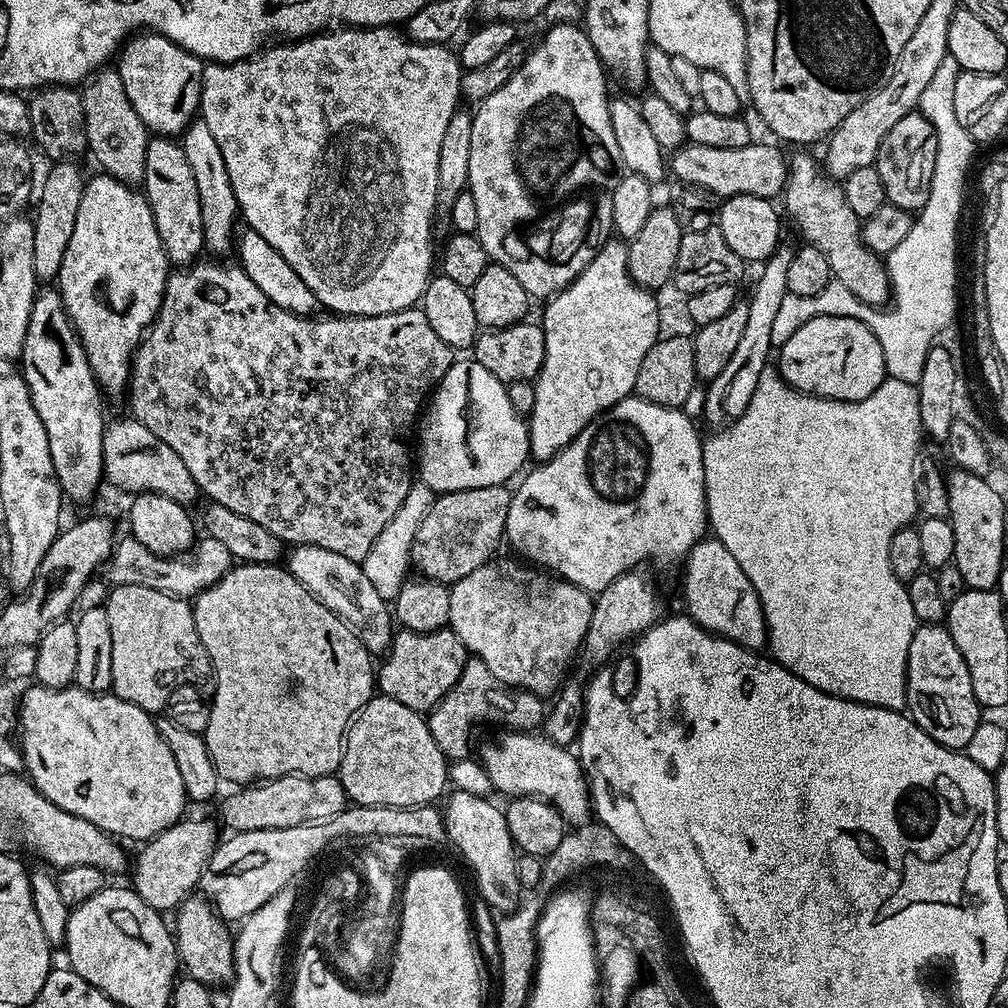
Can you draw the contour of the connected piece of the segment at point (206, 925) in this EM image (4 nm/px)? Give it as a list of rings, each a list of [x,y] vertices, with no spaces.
[[[193,894],[175,909],[176,924],[174,923],[174,939],[178,953],[179,963],[189,977],[203,984],[215,986],[215,984],[231,985],[234,974],[234,958],[232,946],[233,933],[228,933],[229,925],[217,915],[216,909],[205,899],[203,895]]]

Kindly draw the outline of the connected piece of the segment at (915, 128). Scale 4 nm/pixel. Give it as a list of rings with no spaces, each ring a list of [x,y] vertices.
[[[914,110],[901,118],[897,124],[890,129],[890,134],[882,138],[882,146],[878,146],[876,163],[874,167],[878,170],[878,178],[882,178],[884,195],[887,203],[894,206],[902,206],[909,210],[919,210],[926,206],[926,198],[930,198],[930,182],[934,178],[934,162],[938,154],[938,138],[934,126],[924,117],[923,112]]]

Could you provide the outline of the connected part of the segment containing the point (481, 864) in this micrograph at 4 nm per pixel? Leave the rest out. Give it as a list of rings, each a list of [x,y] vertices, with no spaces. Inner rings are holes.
[[[457,790],[452,794],[452,797],[447,797],[447,835],[456,839],[465,862],[472,867],[472,872],[476,875],[476,884],[480,887],[485,902],[490,907],[497,908],[497,913],[507,914],[515,908],[522,889],[516,873],[518,849],[508,833],[504,813],[499,807],[496,809],[491,804],[491,799]]]

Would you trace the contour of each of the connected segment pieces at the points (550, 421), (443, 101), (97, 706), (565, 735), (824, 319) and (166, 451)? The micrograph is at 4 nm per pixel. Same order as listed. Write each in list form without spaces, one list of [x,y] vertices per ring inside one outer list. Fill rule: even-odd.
[[[609,238],[605,240],[604,245],[598,250],[598,254],[593,260],[585,266],[582,274],[574,277],[571,284],[568,284],[561,292],[556,293],[547,301],[544,308],[544,320],[542,327],[544,337],[546,338],[546,358],[542,370],[537,374],[534,381],[534,406],[530,415],[527,417],[528,422],[528,451],[531,459],[536,462],[543,462],[554,458],[570,441],[575,438],[587,426],[595,416],[603,416],[609,408],[614,407],[619,400],[624,400],[627,396],[633,395],[638,378],[638,370],[642,370],[642,358],[650,354],[650,350],[656,345],[657,340],[661,339],[660,332],[660,308],[656,305],[656,300],[651,291],[643,288],[642,285],[636,284],[630,278],[628,273],[628,246],[623,239]]]
[[[340,26],[337,32],[329,31],[327,34],[313,34],[304,37],[302,40],[293,40],[291,42],[276,42],[271,46],[265,47],[254,56],[248,56],[245,60],[235,60],[232,64],[217,64],[215,62],[205,63],[204,73],[202,74],[202,98],[200,99],[199,119],[210,126],[210,134],[218,142],[218,150],[222,150],[222,159],[226,161],[226,174],[230,174],[230,186],[234,186],[234,198],[240,207],[239,215],[243,223],[249,228],[253,228],[290,266],[294,266],[294,274],[314,290],[317,301],[324,304],[329,313],[342,316],[381,316],[382,314],[394,314],[398,310],[417,307],[423,301],[424,291],[428,281],[434,272],[434,248],[432,252],[432,215],[437,215],[436,195],[438,194],[438,150],[442,150],[442,137],[446,135],[446,126],[450,118],[458,111],[456,99],[461,99],[460,77],[462,69],[460,66],[460,57],[455,51],[451,52],[451,47],[442,44],[419,44],[408,39],[407,35],[396,33],[397,29],[392,26],[383,28],[362,28],[359,26]]]
[[[32,686],[25,694],[24,700],[18,704],[18,747],[24,753],[24,767],[27,779],[50,802],[54,802],[62,810],[74,814],[78,818],[86,818],[94,822],[103,832],[107,832],[113,838],[125,836],[128,840],[140,840],[147,842],[157,836],[162,830],[174,826],[185,815],[184,804],[189,803],[186,790],[182,786],[182,774],[178,774],[178,765],[174,763],[174,754],[170,754],[170,746],[160,737],[160,731],[156,729],[156,720],[147,712],[122,698],[111,694],[97,694],[87,692],[75,686],[67,688],[41,688]]]
[[[638,567],[624,572],[618,578],[614,578],[614,582],[606,586],[606,590],[595,593],[590,626],[584,635],[582,651],[577,655],[570,675],[558,689],[556,705],[553,708],[551,705],[544,717],[543,735],[555,744],[572,746],[579,741],[580,728],[584,725],[584,690],[588,681],[623,649],[620,647],[627,640],[630,642],[638,638],[661,619],[660,592],[656,589],[651,574],[644,571],[643,567]]]
[[[815,316],[806,322],[806,326],[798,326],[794,334],[790,334],[790,342],[779,345],[780,377],[791,388],[814,396],[824,396],[827,400],[861,400],[870,398],[874,390],[886,378],[882,346],[878,346],[878,338],[861,322],[854,318],[838,318],[837,316]]]
[[[135,418],[116,420],[104,429],[102,442],[102,458],[104,459],[104,480],[114,487],[121,488],[127,494],[153,492],[162,494],[174,502],[192,506],[198,497],[198,489],[194,478],[190,478],[190,470],[182,463],[182,458],[154,434],[154,430],[146,430],[142,422]]]

